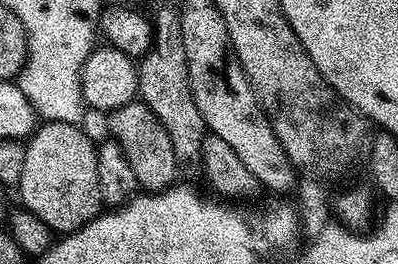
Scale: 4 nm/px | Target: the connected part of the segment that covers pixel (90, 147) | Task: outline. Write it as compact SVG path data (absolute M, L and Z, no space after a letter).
M44 121L25 142L25 165L17 187L20 203L60 235L81 229L105 206L97 184L97 146L83 128L74 122Z

